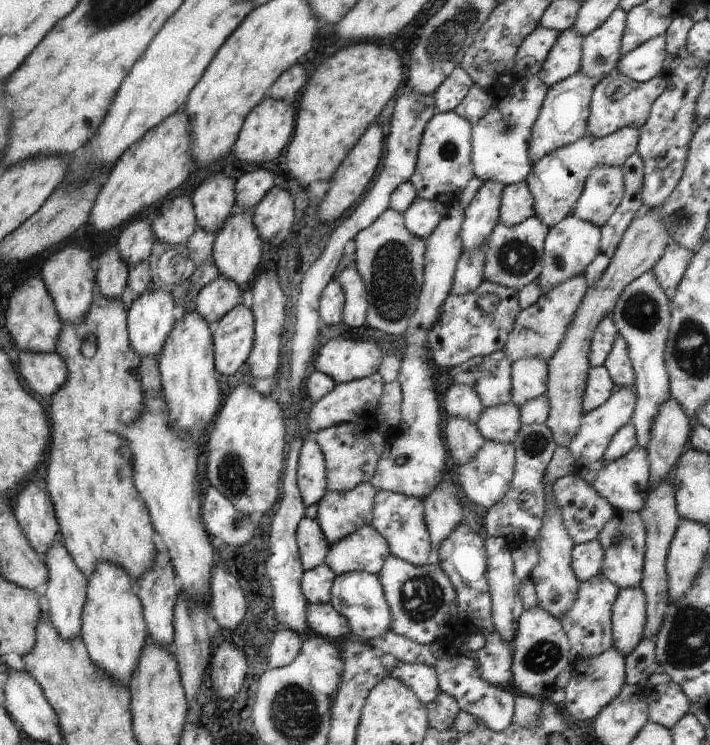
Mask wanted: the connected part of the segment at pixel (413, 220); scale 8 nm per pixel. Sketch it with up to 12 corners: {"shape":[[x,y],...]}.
{"shape":[[416,197],[404,212],[406,228],[427,239],[445,204]]}

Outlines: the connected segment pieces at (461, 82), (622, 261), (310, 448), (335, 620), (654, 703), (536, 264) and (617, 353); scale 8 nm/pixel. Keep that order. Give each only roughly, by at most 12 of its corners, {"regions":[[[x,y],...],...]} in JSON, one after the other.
{"regions":[[[463,67],[434,91],[436,112],[453,111],[472,85]],[[658,210],[636,216],[547,362],[545,424],[570,446],[585,415],[596,326],[670,242]],[[314,440],[299,452],[297,485],[305,507],[327,493],[325,458]],[[330,603],[306,606],[311,634],[340,641],[349,624]],[[661,670],[646,682],[648,721],[674,728],[690,700]],[[536,215],[489,236],[484,280],[517,291],[542,272]],[[619,334],[603,365],[616,388],[634,388],[628,344]]]}

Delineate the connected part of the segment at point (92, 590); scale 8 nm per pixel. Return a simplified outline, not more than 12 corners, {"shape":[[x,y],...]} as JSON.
{"shape":[[98,562],[80,637],[128,687],[149,640],[134,578]]}

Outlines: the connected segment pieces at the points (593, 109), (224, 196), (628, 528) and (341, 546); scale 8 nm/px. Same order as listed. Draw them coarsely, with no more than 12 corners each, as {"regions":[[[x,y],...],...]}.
{"regions":[[[615,68],[595,83],[588,134],[640,130],[665,76],[636,82]],[[222,172],[194,190],[197,226],[218,234],[236,204],[235,179]],[[615,511],[598,535],[602,574],[619,589],[642,582],[646,529]],[[370,524],[329,546],[336,577],[377,575],[390,555]]]}

